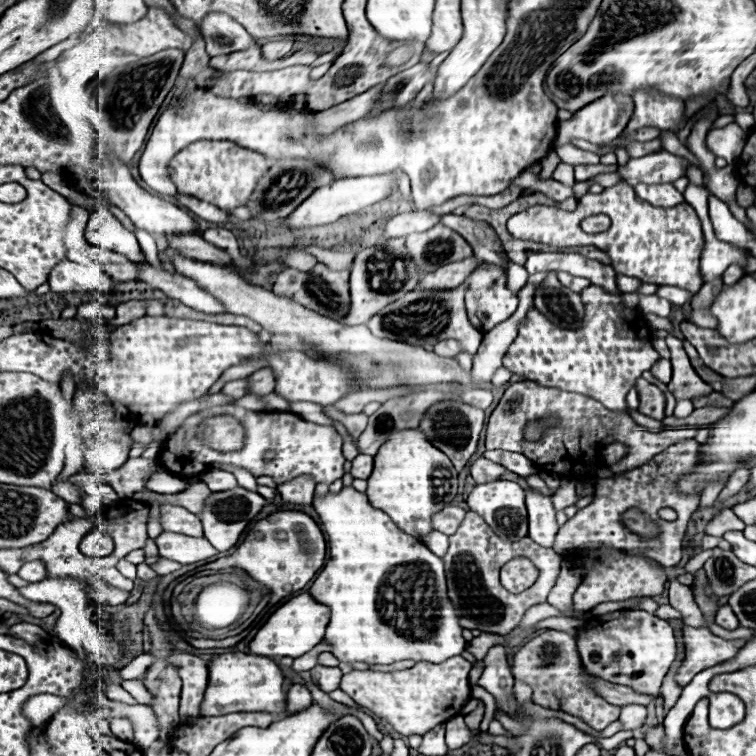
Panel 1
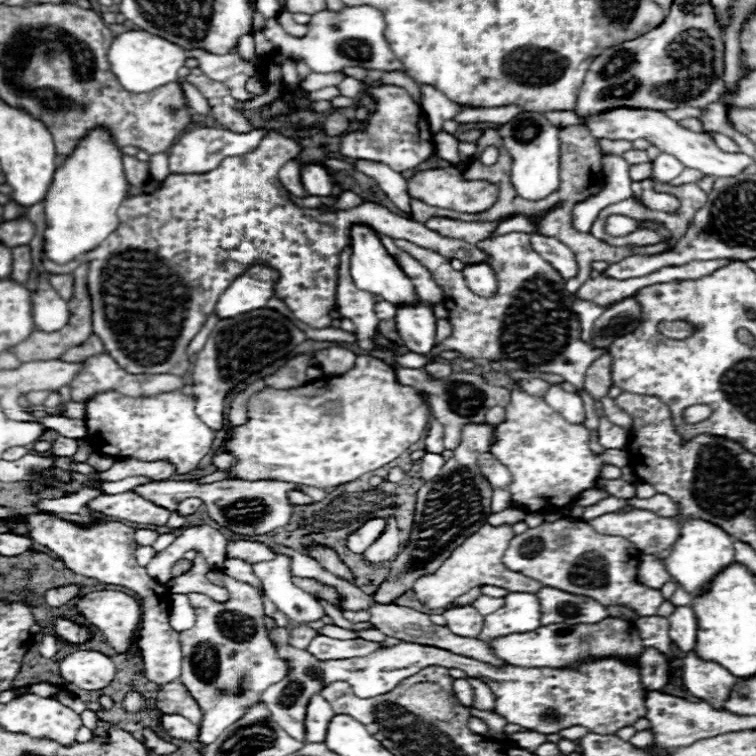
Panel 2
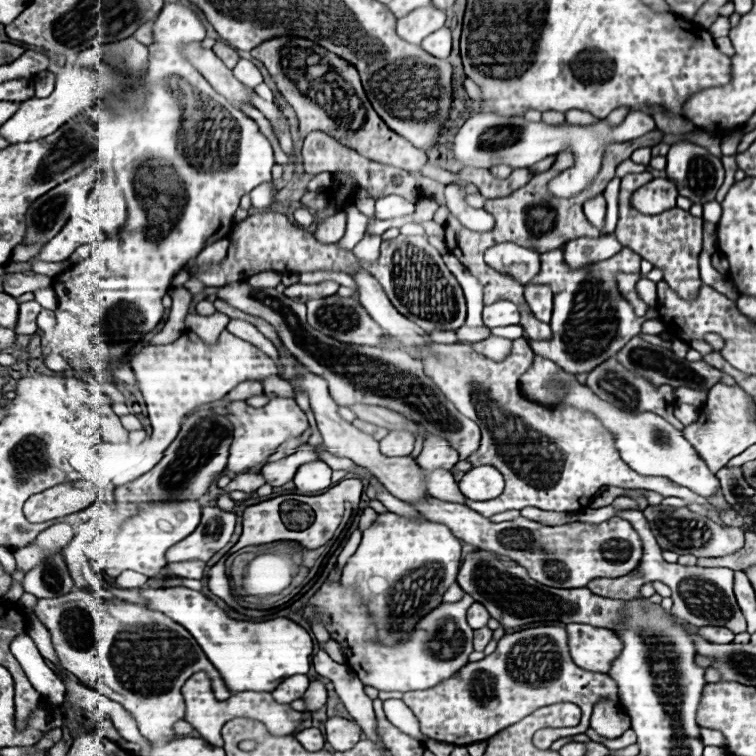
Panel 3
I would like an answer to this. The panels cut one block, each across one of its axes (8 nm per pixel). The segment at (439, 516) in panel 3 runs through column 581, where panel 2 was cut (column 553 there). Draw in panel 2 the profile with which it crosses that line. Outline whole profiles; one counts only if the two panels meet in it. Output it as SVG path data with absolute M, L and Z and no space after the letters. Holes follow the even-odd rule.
M562 518L530 528L524 534L514 536L508 552L504 554L504 564L508 568L524 576L532 576L532 580L540 580L544 586L590 596L604 606L624 604L638 612L638 616L656 616L664 596L660 590L634 582L638 560L640 552L632 542L622 536L598 534L590 524L576 518Z

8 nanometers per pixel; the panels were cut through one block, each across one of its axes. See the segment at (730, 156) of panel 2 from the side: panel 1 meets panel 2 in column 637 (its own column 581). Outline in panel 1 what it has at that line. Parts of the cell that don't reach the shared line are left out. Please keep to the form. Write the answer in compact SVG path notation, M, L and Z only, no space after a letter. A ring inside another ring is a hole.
M608 94L608 96L602 96L600 100L594 100L592 104L586 104L580 112L576 112L568 122L558 122L558 132L556 132L556 140L554 140L554 146L560 146L560 144L570 144L572 140L588 140L592 144L606 144L606 142L612 142L614 138L618 138L630 116L634 112L634 102L632 102L632 94L618 94L618 98L614 94Z

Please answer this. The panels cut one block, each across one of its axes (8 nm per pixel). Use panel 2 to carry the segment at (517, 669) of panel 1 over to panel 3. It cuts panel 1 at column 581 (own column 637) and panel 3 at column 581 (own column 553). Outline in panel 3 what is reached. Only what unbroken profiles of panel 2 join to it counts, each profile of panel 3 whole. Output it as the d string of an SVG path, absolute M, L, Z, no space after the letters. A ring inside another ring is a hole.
M538 626L504 634L498 648L478 662L468 662L456 676L424 692L406 692L404 704L420 720L424 736L448 742L454 746L466 746L482 742L496 732L520 722L536 708L556 702L574 702L582 708L582 722L570 730L540 730L534 736L538 748L550 748L552 742L566 736L584 734L590 724L592 706L598 700L610 698L618 702L616 682L608 674L596 674L576 666L568 654L566 630L560 626Z

